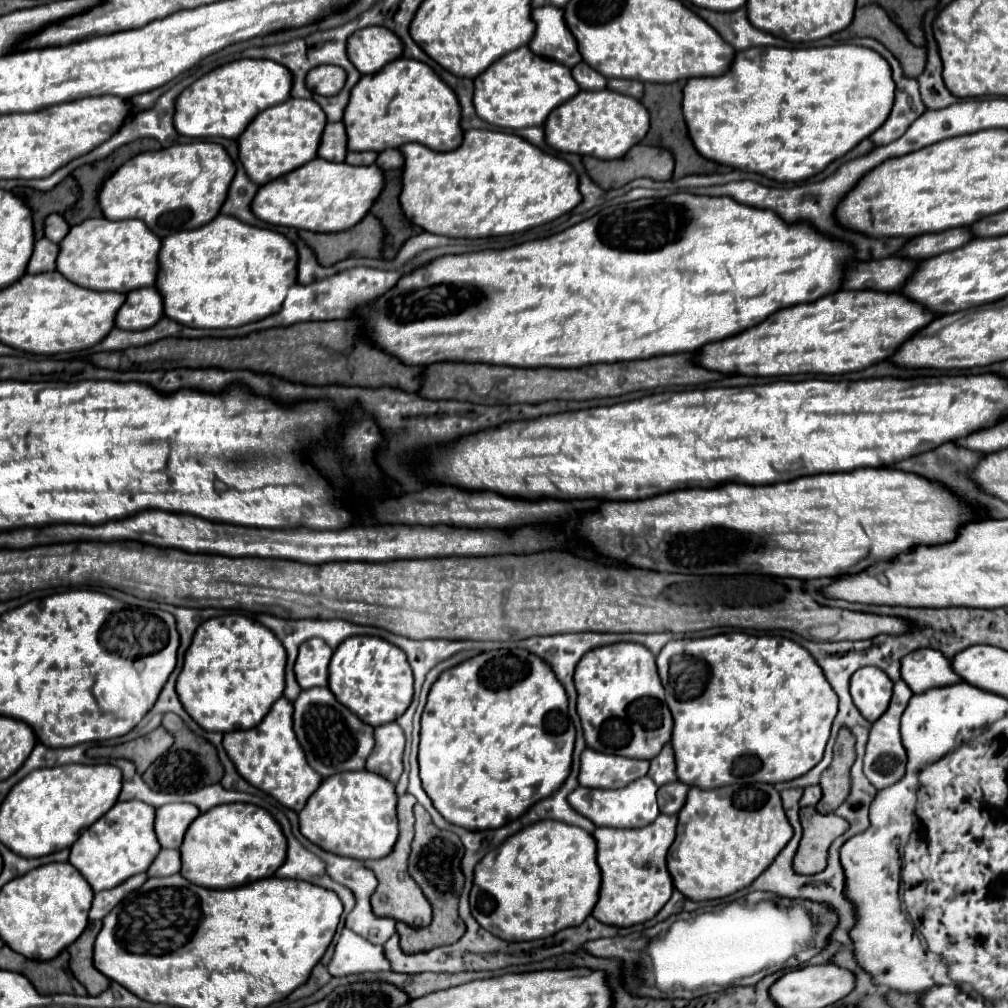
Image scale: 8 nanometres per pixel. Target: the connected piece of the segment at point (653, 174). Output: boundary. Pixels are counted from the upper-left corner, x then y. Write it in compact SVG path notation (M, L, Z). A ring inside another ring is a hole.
M636 144L624 158L614 162L600 162L598 158L582 158L588 176L604 190L620 188L636 178L670 180L674 172L674 158L666 148Z

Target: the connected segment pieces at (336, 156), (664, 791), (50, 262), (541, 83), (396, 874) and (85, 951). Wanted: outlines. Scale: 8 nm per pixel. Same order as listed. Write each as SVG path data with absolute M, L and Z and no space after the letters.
M342 122L328 124L324 128L324 134L322 134L322 140L320 140L318 156L324 158L324 160L330 160L330 162L344 162L346 152L348 152L348 148L346 148L344 124Z
M680 780L658 788L658 806L662 814L678 814L686 802L688 786Z
M48 238L38 240L34 244L34 254L28 262L26 272L28 274L40 274L40 272L56 270L56 256L58 256L58 244L48 242Z
M520 46L518 50L504 54L504 58L498 58L474 80L474 108L482 120L500 128L518 130L526 126L542 126L556 106L578 92L580 88L572 78L570 68L532 54L528 46Z
M404 794L398 798L398 820L400 820L400 838L386 858L380 860L366 860L364 864L376 874L378 878L378 888L372 896L372 910L376 916L386 916L396 922L404 922L412 928L424 928L432 920L432 908L430 902L424 898L420 886L410 878L408 874L408 856L410 856L410 844L414 838L414 804L416 798L412 794Z
M90 920L86 930L80 934L80 938L68 948L68 952L70 952L70 970L86 986L90 996L102 994L110 986L110 980L104 974L100 974L92 964L94 940L100 932L100 926L102 926L102 922Z

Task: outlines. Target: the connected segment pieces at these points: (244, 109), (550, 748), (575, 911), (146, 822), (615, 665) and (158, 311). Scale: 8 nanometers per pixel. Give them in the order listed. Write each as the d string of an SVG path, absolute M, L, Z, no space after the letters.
M236 60L220 66L184 88L174 102L174 126L190 138L238 138L252 118L290 98L292 74L272 60Z
M492 650L492 652L482 652L446 672L440 674L440 678L432 684L432 690L428 694L428 702L422 714L422 732L420 732L420 778L424 792L432 798L436 810L452 824L470 828L470 830L490 830L496 826L504 826L510 820L516 820L522 816L530 806L536 802L548 798L552 792L556 792L562 782L570 774L570 762L572 762L572 750L574 750L574 724L568 716L568 696L556 676L552 674L552 668L542 662L538 656L526 652L526 650Z
M542 820L512 838L502 842L496 850L484 856L474 870L474 886L470 892L470 908L476 922L504 940L536 940L548 938L568 926L578 926L590 916L598 902L600 868L596 864L596 842L592 834L556 820Z
M130 800L116 802L98 822L82 832L70 850L70 864L80 870L94 892L102 892L118 886L134 874L146 872L158 852L160 844L154 834L154 808L144 802Z
M618 642L596 648L576 666L578 716L582 720L588 748L612 750L626 758L652 760L672 738L672 712L664 700L664 688L656 672L654 656L634 642Z
M138 288L126 294L126 302L116 312L114 326L120 330L146 330L164 314L162 298L156 288Z

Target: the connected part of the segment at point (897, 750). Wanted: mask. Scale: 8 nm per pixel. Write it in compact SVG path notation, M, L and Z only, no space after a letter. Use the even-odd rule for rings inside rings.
M902 680L896 682L888 710L870 728L870 740L866 744L866 756L864 756L864 774L876 790L896 784L906 772L906 750L900 742L900 716L906 710L910 696L912 696L912 690L908 688L908 684Z

